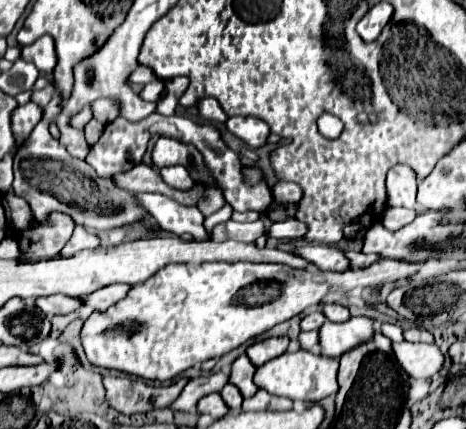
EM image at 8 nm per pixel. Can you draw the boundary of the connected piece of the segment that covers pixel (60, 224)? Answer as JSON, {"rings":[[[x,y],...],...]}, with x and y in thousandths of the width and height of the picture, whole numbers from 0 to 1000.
{"rings":[[[112,499],[107,522],[82,522],[73,536],[52,536],[43,550],[64,559],[64,592],[47,592],[47,601],[64,601],[69,611],[82,601],[112,601],[124,597],[133,573],[155,550],[159,522],[133,499]]]}

